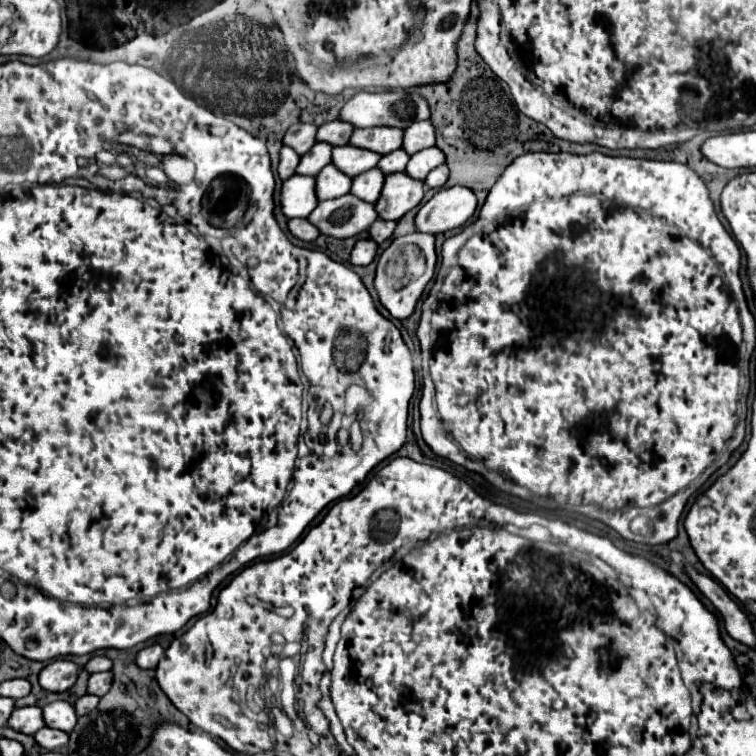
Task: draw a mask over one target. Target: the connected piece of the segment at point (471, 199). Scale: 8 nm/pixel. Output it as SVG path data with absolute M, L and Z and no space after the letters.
M455 185L439 189L415 215L415 231L419 233L445 233L465 225L475 213L477 197L471 189Z

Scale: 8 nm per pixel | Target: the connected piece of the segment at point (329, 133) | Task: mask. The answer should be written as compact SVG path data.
M339 119L337 121L331 121L331 123L325 123L319 127L317 131L317 141L321 143L329 143L333 147L341 147L341 145L347 145L349 143L349 135L353 133L353 127L349 127L349 123L341 123Z

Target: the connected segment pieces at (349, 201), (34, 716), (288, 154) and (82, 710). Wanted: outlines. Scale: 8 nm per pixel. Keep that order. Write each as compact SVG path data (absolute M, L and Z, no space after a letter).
M343 195L333 201L319 203L307 217L323 235L333 239L355 237L377 219L373 203L361 203L355 195Z
M39 707L15 709L7 721L7 727L21 731L25 735L35 735L41 727L45 727L45 723L41 719L41 709Z
M283 147L279 151L279 177L281 181L289 179L291 175L295 175L295 167L299 163L299 155L295 155L295 151L289 151L289 147Z
M83 695L83 697L75 703L75 711L77 711L77 715L79 715L79 717L81 717L81 715L87 715L89 711L93 711L93 709L97 707L97 703L99 703L99 697Z

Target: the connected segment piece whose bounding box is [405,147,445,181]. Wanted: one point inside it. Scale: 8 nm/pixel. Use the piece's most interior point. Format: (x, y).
(419, 165)

